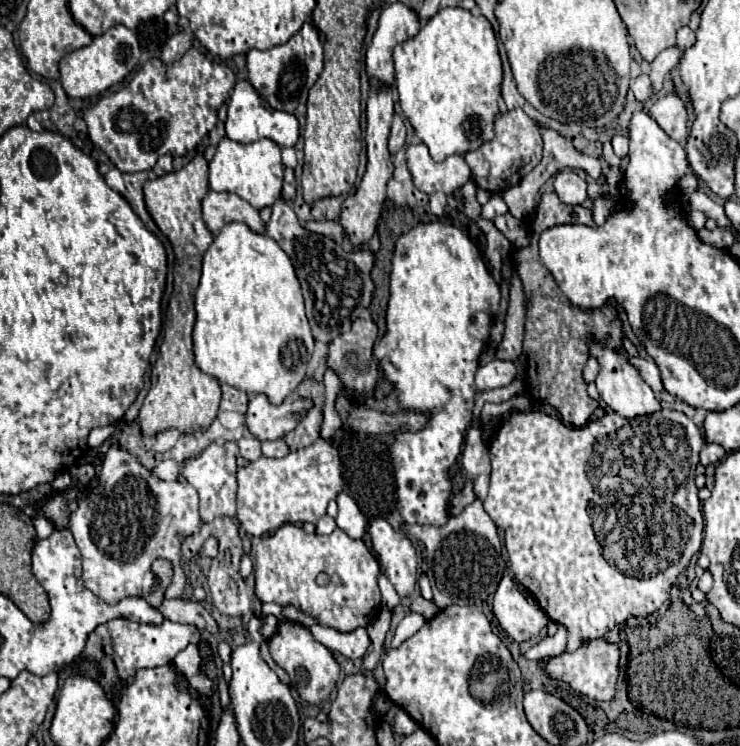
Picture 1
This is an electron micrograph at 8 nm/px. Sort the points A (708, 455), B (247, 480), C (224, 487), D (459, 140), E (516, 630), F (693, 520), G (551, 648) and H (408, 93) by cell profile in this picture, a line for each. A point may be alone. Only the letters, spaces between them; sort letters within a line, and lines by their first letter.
A
B
C
D H
E
F
G

